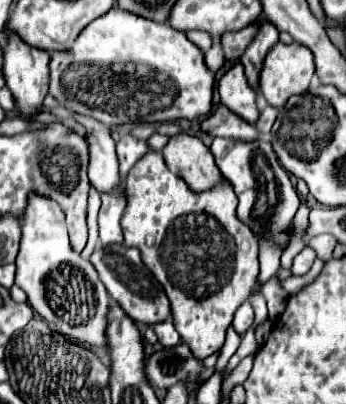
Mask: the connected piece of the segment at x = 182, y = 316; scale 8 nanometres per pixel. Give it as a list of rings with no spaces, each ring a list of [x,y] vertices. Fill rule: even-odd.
[[[150,151],[140,159],[126,177],[126,213],[122,217],[122,231],[126,247],[136,247],[142,253],[144,265],[152,271],[164,287],[170,307],[172,323],[182,341],[192,349],[196,359],[206,359],[220,351],[226,337],[226,327],[232,323],[236,309],[248,299],[252,283],[258,277],[258,239],[236,217],[236,195],[228,181],[208,193],[192,193],[186,185],[172,185],[168,167],[160,151]]]

